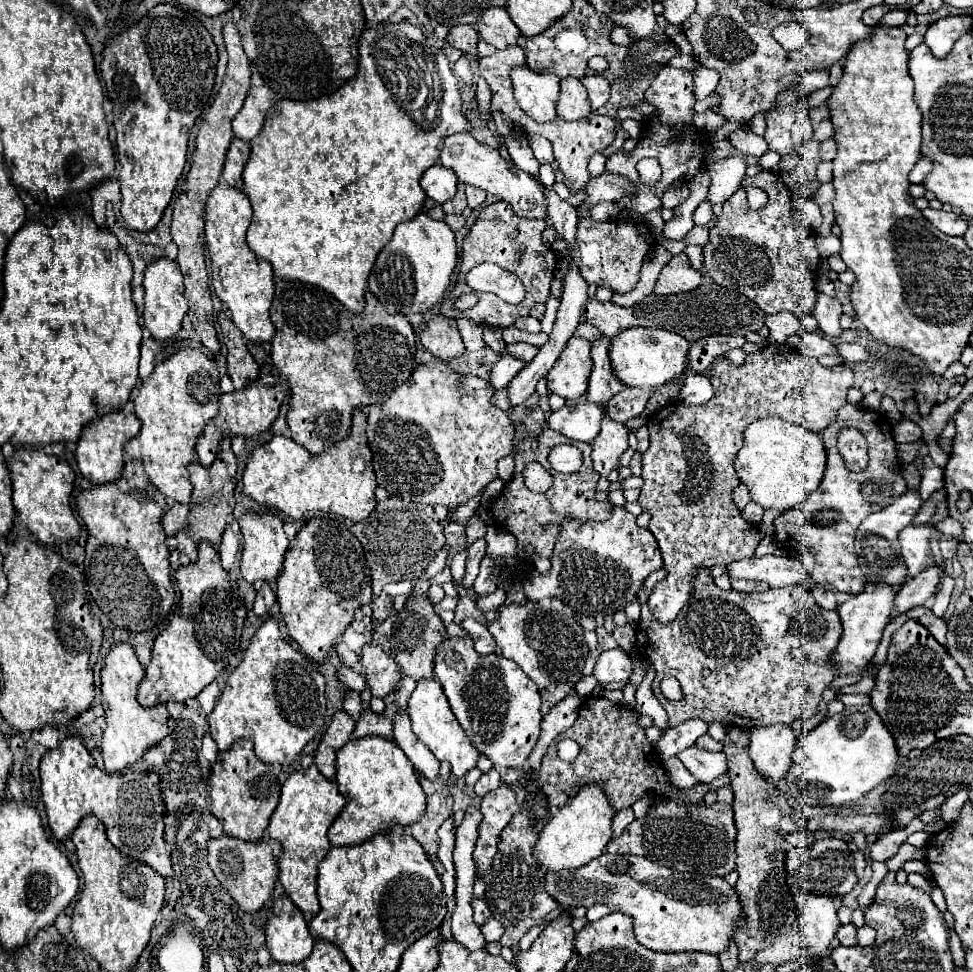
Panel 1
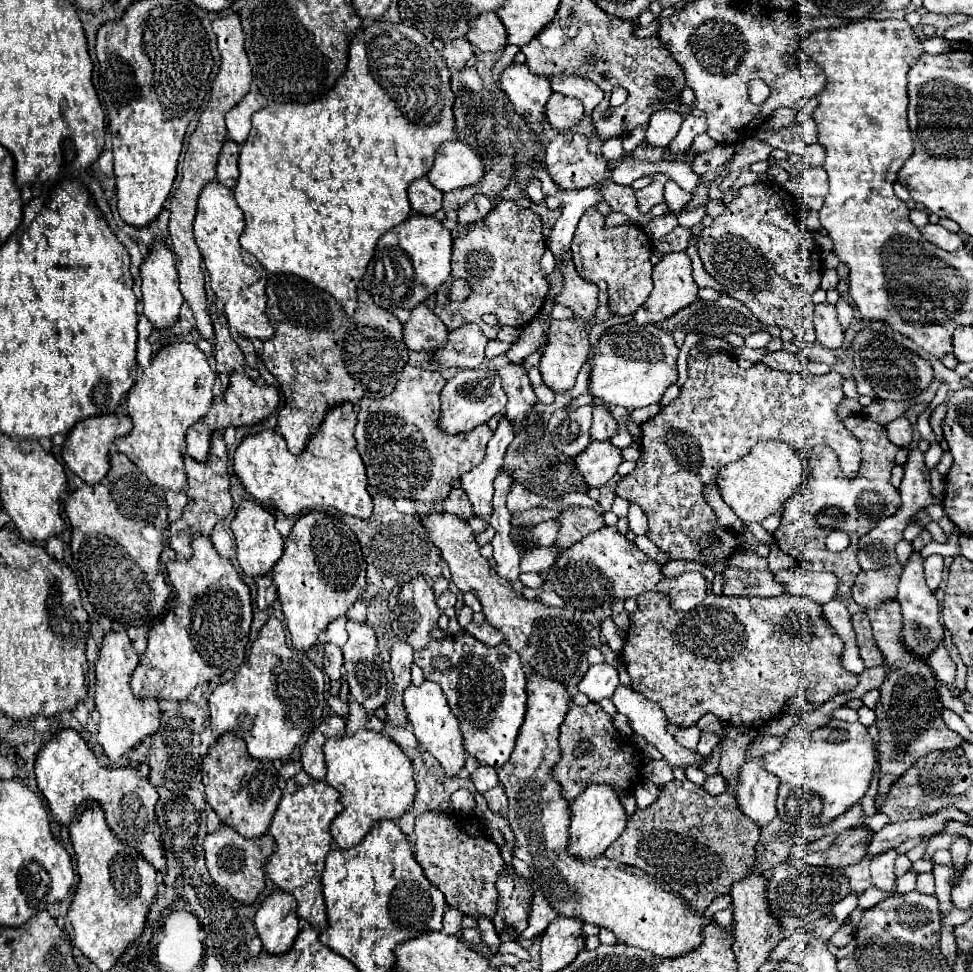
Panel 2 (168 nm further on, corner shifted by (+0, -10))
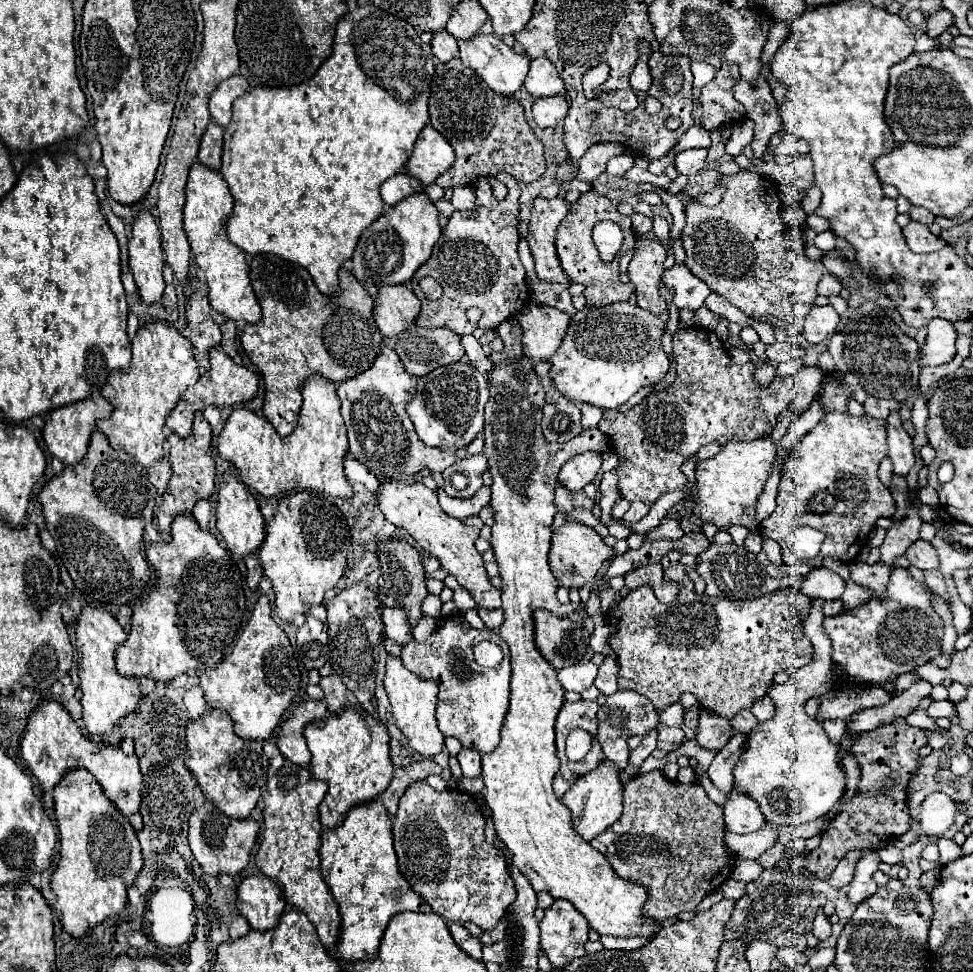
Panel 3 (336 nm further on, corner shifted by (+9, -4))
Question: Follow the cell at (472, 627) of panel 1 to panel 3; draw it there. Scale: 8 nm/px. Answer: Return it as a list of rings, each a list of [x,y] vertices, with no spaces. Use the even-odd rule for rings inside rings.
[[[478,608],[478,614],[480,614],[480,618],[482,618],[482,622],[484,622],[484,626],[488,628],[488,630],[500,630],[500,626],[502,626],[502,610],[484,610],[484,608]]]

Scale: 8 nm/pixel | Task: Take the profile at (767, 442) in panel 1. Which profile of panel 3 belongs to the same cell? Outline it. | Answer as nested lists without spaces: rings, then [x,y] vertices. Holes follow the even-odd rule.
[[[770,438],[754,442],[730,442],[722,446],[714,458],[696,468],[698,506],[694,508],[694,514],[704,522],[714,522],[718,528],[728,524],[744,524],[746,528],[756,530],[756,500],[772,474],[774,462],[776,450]]]

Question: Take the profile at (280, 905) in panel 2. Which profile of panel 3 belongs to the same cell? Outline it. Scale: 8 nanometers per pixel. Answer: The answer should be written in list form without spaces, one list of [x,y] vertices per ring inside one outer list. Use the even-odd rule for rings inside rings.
[[[250,876],[238,886],[238,912],[254,930],[272,930],[278,926],[286,908],[282,888],[266,876]]]

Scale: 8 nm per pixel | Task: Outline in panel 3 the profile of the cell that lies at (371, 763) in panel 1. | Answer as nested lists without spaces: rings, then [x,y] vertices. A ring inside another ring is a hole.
[[[346,708],[324,720],[310,722],[304,738],[312,752],[310,772],[328,784],[326,798],[320,804],[320,822],[324,828],[336,828],[350,808],[376,800],[394,778],[390,756],[390,734],[386,726],[364,710]]]

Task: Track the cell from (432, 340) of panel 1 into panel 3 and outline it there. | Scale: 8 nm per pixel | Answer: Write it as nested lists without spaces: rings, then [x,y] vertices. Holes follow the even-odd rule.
[[[380,286],[378,290],[380,290],[380,294],[378,294],[376,308],[374,308],[374,318],[376,318],[376,324],[378,324],[380,332],[386,338],[404,332],[406,326],[416,324],[418,314],[420,314],[420,300],[416,298],[416,294],[408,286],[386,286],[386,288]]]

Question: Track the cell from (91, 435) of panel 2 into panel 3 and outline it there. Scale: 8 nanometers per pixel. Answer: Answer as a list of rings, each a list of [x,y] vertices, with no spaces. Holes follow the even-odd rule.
[[[94,396],[94,398],[86,398],[82,402],[76,402],[76,404],[70,404],[70,406],[64,406],[64,408],[58,408],[50,414],[44,416],[44,430],[42,430],[42,436],[44,436],[44,442],[48,446],[48,450],[58,458],[62,460],[66,466],[76,466],[84,460],[86,456],[86,450],[88,450],[88,442],[90,442],[90,436],[94,432],[94,426],[96,426],[96,420],[102,420],[102,418],[110,418],[112,414],[112,404],[106,402],[104,398],[100,396]]]

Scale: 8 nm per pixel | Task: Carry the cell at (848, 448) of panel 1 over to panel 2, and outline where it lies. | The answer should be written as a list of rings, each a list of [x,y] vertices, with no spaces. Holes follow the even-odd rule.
[[[697,342],[689,352],[689,378],[681,386],[679,398],[663,406],[655,418],[641,424],[641,456],[635,470],[617,482],[615,494],[641,506],[649,520],[647,538],[667,552],[671,560],[697,560],[703,564],[713,564],[717,560],[729,558],[739,546],[737,536],[719,528],[715,512],[703,498],[703,486],[713,484],[719,468],[743,458],[757,442],[767,438],[783,440],[799,454],[813,448],[815,444],[825,444],[837,452],[841,470],[847,476],[855,476],[859,472],[861,444],[855,440],[855,436],[851,436],[851,432],[847,432],[835,412],[837,404],[843,400],[841,382],[843,378],[837,372],[827,372],[823,376],[813,376],[807,370],[789,374],[771,370],[763,364],[753,364],[749,370],[741,370],[733,354],[703,352],[703,342]]]

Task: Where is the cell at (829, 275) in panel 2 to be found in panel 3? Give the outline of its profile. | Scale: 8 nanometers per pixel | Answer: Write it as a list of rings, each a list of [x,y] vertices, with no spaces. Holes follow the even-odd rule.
[[[828,272],[818,282],[818,294],[822,296],[836,296],[840,294],[840,290],[842,290],[842,284],[836,280],[836,276],[830,276]]]

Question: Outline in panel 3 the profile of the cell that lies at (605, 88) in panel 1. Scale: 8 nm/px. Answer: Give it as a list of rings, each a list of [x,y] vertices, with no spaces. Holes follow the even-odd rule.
[[[536,58],[530,62],[530,72],[526,76],[524,86],[534,98],[556,96],[556,94],[568,96],[568,88],[564,80],[558,76],[558,72],[554,70],[548,58]]]

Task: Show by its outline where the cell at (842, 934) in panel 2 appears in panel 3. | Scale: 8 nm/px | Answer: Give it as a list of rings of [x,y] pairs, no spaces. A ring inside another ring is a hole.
[[[818,912],[818,914],[816,914],[812,934],[814,934],[818,940],[830,938],[830,934],[832,934],[832,924],[830,924],[830,920],[828,920],[828,916],[826,916],[824,912]]]

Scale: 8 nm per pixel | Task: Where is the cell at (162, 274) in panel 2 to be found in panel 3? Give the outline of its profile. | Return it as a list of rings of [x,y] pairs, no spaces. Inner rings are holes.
[[[142,210],[132,224],[130,238],[130,270],[144,304],[162,300],[166,282],[162,278],[164,252],[160,246],[160,230],[148,210]]]

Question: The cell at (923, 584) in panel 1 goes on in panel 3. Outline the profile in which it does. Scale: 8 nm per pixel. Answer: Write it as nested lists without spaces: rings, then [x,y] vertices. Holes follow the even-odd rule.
[[[922,538],[918,542],[914,542],[914,546],[910,546],[906,556],[908,556],[910,564],[920,568],[920,570],[938,568],[938,552],[936,552],[936,548],[930,542],[922,540]]]

